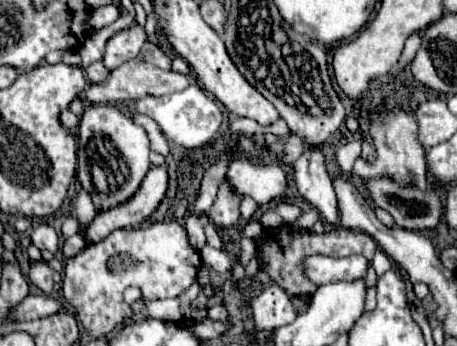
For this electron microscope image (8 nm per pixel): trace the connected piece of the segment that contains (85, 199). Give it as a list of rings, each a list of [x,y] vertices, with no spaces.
[[[80,191],[78,197],[76,197],[76,203],[74,203],[74,209],[76,209],[76,217],[78,217],[78,223],[80,223],[80,235],[84,237],[84,225],[88,225],[88,221],[92,221],[92,217],[96,215],[96,209],[92,205],[92,199],[86,191]]]

